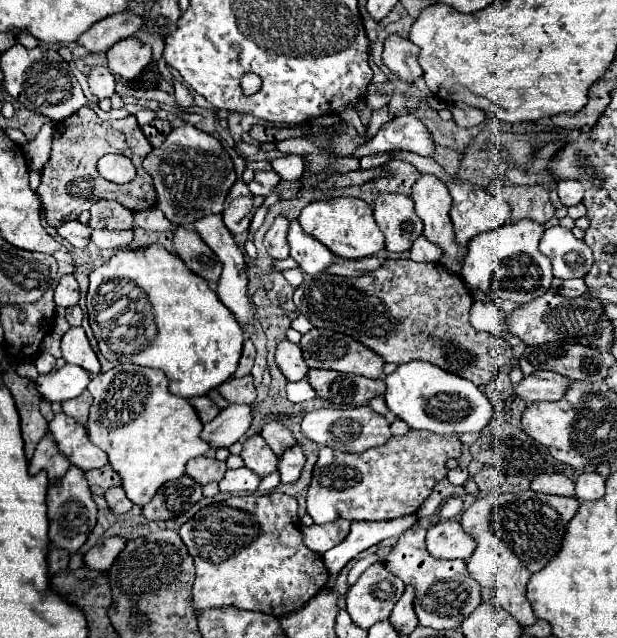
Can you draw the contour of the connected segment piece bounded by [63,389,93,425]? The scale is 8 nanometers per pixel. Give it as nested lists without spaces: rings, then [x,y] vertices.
[[[85,389],[79,397],[75,399],[69,399],[63,403],[63,413],[73,417],[75,421],[79,421],[81,425],[85,423],[85,417],[89,415],[89,405],[93,403],[93,397],[89,397],[89,391]]]

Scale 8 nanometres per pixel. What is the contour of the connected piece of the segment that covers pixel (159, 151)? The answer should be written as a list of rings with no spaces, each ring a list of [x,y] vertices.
[[[181,125],[177,129],[173,129],[165,141],[161,143],[161,147],[155,147],[143,161],[143,169],[153,177],[153,187],[157,191],[157,209],[163,211],[163,215],[173,223],[173,225],[193,225],[197,219],[203,219],[207,215],[215,215],[223,211],[223,201],[231,189],[231,185],[237,181],[235,177],[235,169],[231,159],[223,153],[221,143],[205,133],[199,131],[193,125]]]

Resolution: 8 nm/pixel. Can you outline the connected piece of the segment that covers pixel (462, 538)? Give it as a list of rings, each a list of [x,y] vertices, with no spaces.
[[[439,521],[427,529],[427,551],[435,559],[469,559],[473,545],[457,521]]]

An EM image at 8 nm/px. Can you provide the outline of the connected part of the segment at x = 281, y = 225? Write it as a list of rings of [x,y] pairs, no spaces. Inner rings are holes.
[[[279,215],[275,219],[275,223],[271,225],[271,229],[263,237],[263,245],[265,245],[267,253],[269,253],[269,257],[273,257],[273,259],[287,259],[289,257],[289,249],[287,249],[289,245],[285,241],[287,225],[289,225],[289,221]]]

